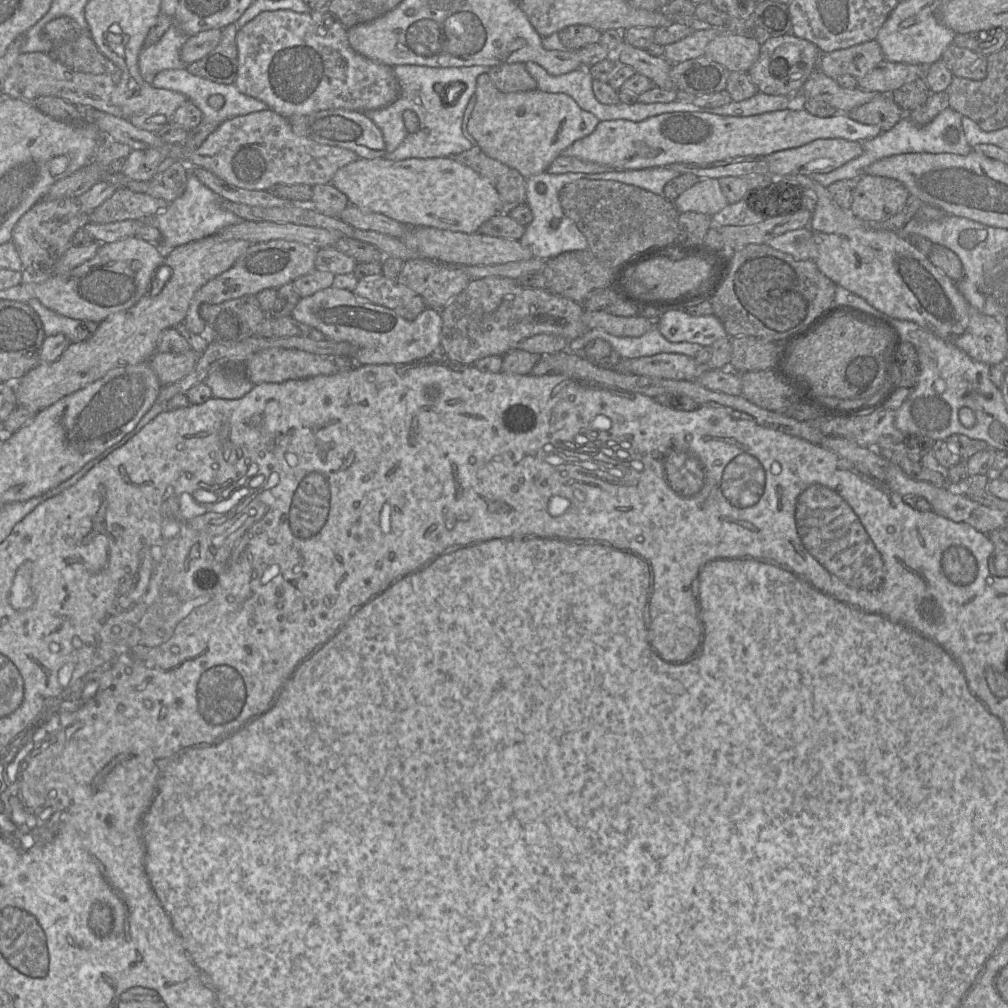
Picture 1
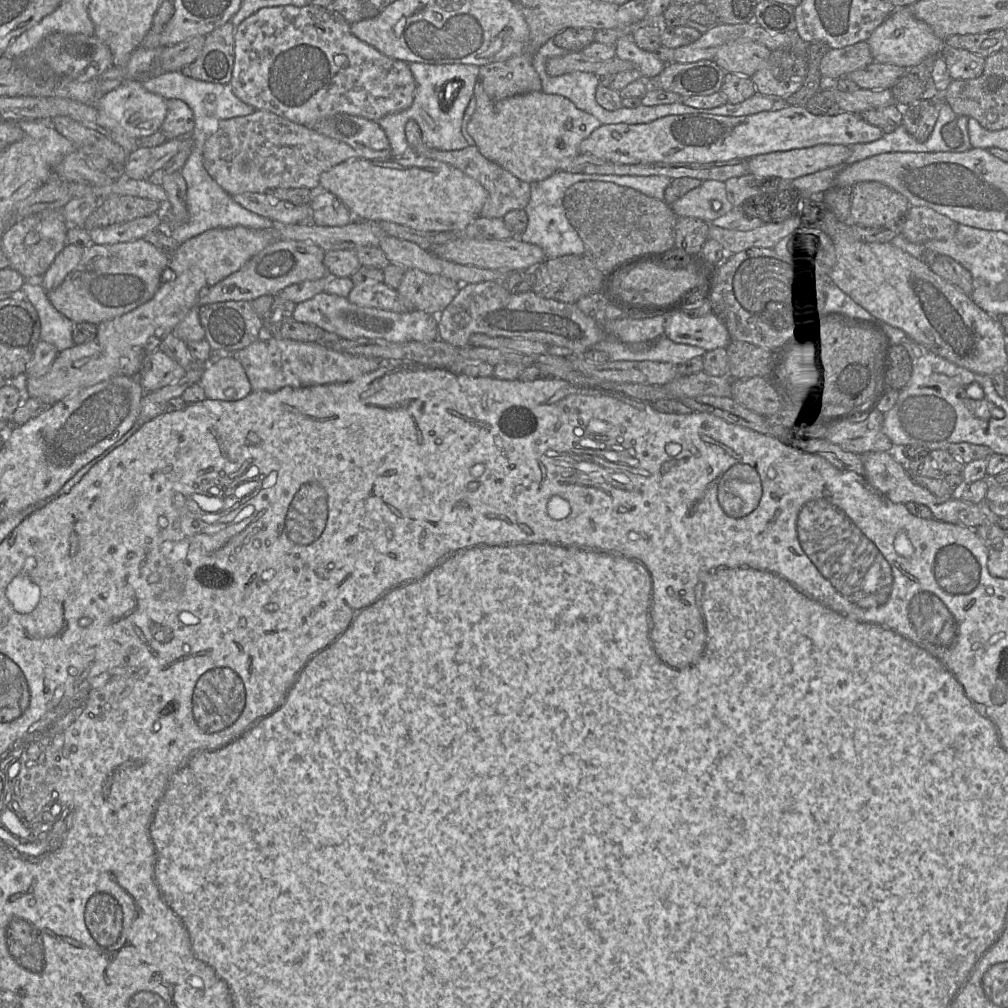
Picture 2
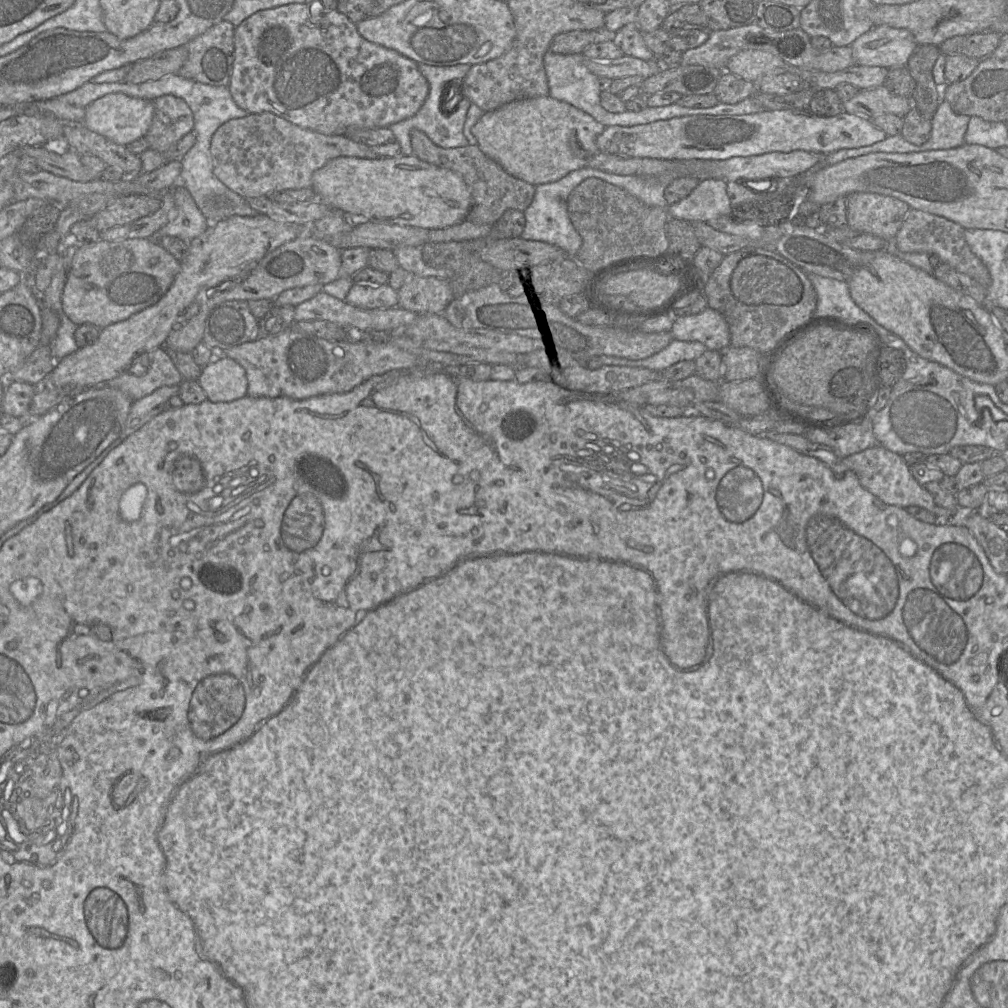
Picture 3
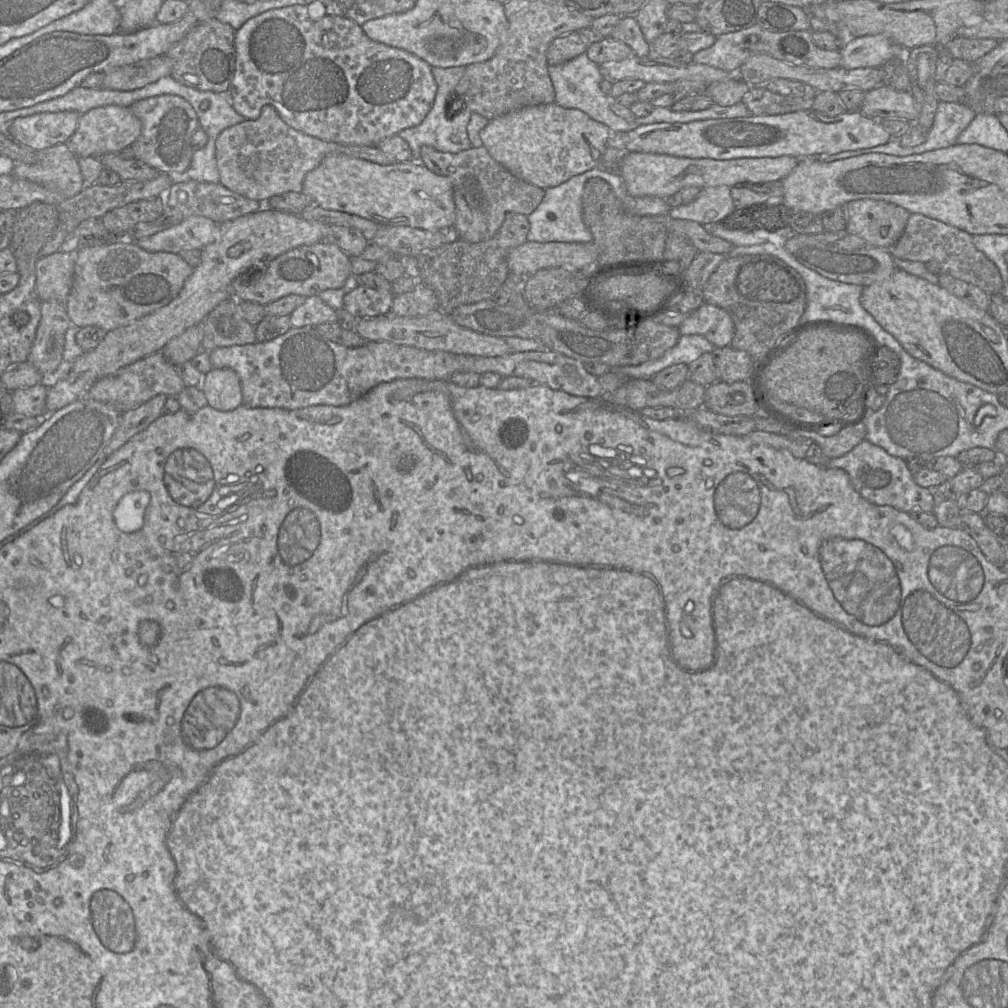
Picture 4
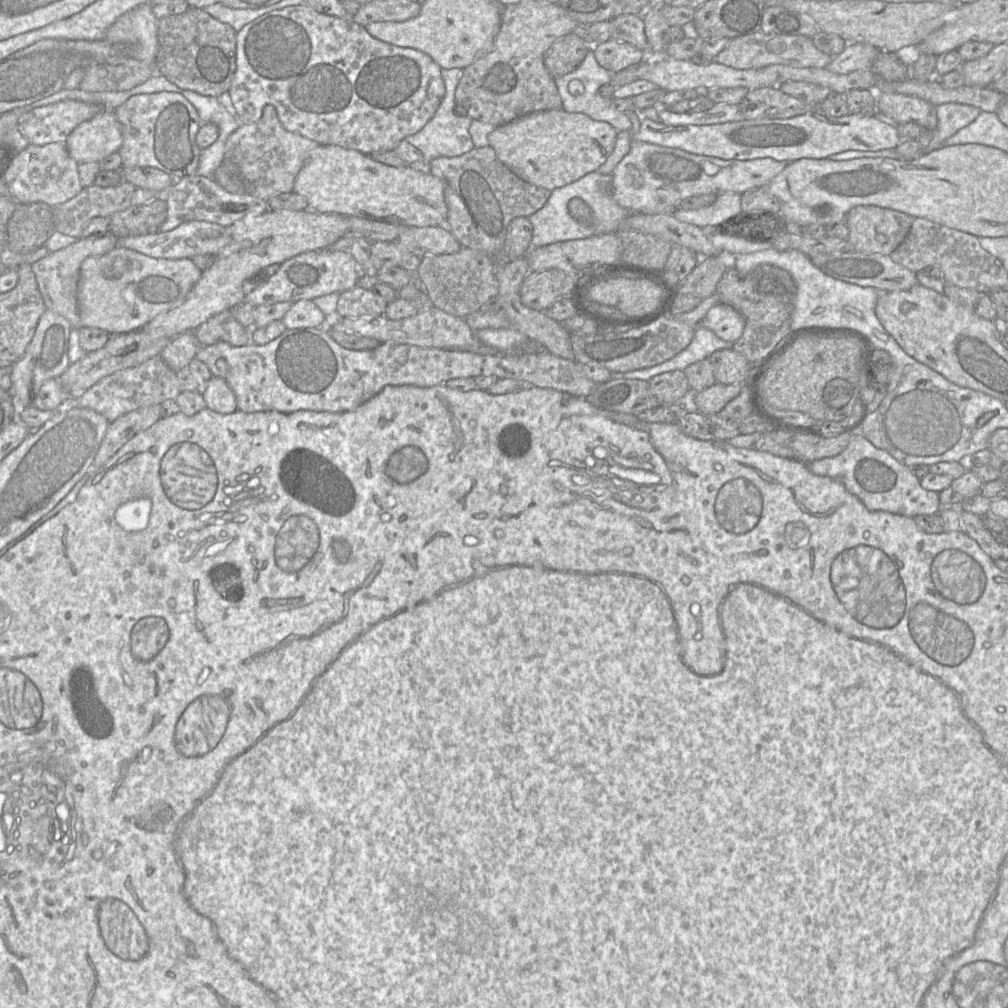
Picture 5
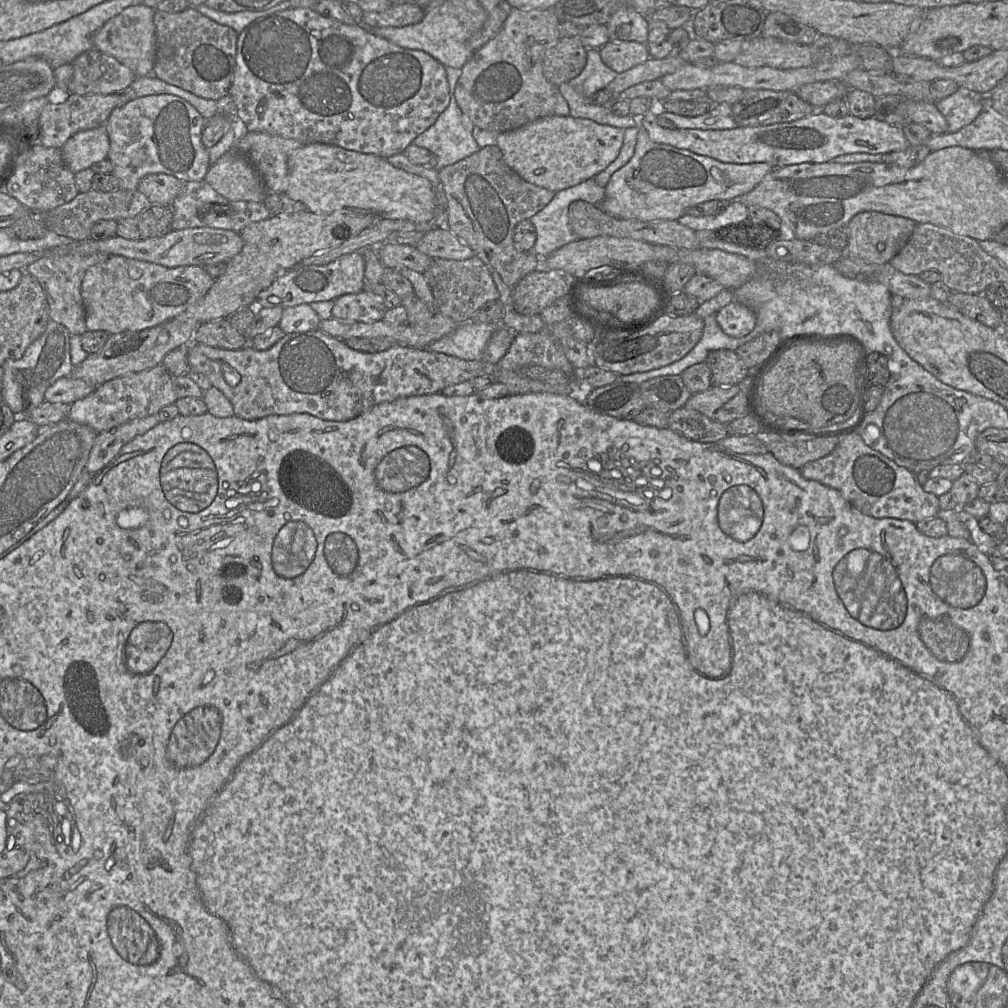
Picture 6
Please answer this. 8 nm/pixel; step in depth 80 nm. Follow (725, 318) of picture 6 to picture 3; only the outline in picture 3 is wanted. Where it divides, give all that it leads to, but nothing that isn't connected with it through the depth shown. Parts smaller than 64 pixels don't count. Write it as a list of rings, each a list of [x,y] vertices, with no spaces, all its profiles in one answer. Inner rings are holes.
[[[706,307],[702,312],[689,316],[673,317],[674,322],[670,333],[673,339],[680,341],[698,341],[707,347],[707,350],[720,351],[730,345],[729,326],[725,318],[716,310]]]

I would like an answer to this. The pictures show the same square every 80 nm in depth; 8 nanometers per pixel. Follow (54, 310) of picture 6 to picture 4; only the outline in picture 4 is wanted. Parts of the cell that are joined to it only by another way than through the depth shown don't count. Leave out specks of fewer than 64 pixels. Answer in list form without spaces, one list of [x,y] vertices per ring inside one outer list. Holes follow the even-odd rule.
[[[59,250],[37,260],[36,291],[42,302],[62,304],[66,308],[66,302],[73,285],[76,257],[76,251],[62,252]]]

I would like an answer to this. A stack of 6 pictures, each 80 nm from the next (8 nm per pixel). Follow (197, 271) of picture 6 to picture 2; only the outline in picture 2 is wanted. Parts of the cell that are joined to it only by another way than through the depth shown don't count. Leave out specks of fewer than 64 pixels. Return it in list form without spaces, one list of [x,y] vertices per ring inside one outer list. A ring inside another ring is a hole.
[[[144,238],[115,244],[91,244],[77,266],[56,289],[47,292],[51,304],[73,323],[89,322],[96,325],[121,316],[148,302],[163,283],[163,272],[170,263],[170,256]]]

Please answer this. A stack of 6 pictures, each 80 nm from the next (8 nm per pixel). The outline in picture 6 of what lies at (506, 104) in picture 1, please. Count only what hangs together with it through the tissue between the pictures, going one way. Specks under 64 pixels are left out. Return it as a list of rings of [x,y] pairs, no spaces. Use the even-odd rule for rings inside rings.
[[[553,115],[499,133],[496,145],[500,148],[505,163],[522,179],[558,192],[593,178],[606,169],[617,158],[623,138],[624,129],[570,115]]]

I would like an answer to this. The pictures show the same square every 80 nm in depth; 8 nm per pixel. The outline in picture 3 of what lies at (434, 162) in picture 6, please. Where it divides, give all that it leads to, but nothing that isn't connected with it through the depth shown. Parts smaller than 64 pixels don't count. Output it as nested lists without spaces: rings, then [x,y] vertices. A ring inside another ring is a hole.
[[[418,64],[419,71],[429,83],[429,94],[420,110],[414,116],[391,124],[388,127],[400,144],[400,155],[398,157],[413,155],[410,139],[410,132],[413,129],[424,132],[433,143],[442,148],[457,148],[469,145],[463,133],[463,127],[471,101],[465,96],[458,97],[458,93],[460,93],[459,84],[471,66],[469,64],[457,64],[453,66]]]

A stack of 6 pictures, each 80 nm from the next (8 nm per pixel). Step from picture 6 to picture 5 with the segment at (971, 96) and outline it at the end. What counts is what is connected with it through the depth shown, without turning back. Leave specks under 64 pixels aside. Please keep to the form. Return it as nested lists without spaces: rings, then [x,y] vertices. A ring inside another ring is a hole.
[[[952,102],[937,105],[935,108],[938,124],[924,153],[943,147],[949,137],[972,123],[981,112],[977,107]]]

